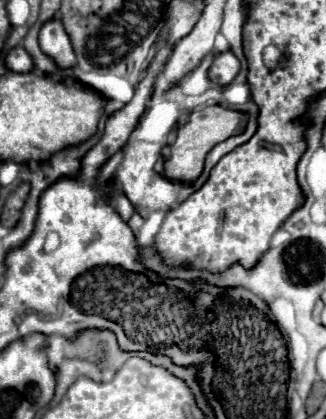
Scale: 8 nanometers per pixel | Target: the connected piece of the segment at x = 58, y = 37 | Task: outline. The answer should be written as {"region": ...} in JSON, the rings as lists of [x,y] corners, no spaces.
{"region":[[[60,18],[48,20],[40,30],[40,48],[60,64],[60,68],[70,68],[76,64],[76,56],[70,44],[70,38],[64,30]]]}

